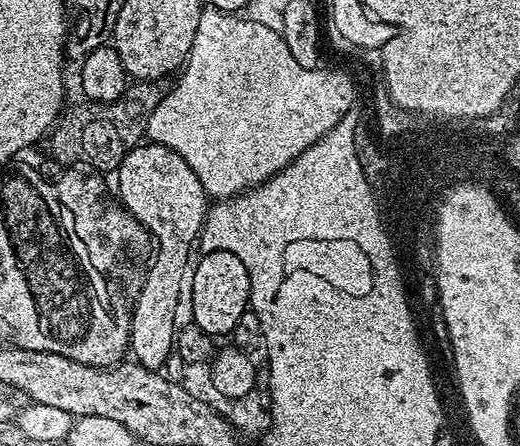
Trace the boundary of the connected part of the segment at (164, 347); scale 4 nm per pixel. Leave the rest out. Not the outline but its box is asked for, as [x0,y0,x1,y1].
[116,141,210,370]

